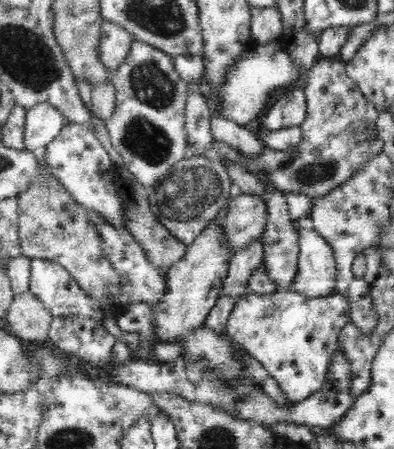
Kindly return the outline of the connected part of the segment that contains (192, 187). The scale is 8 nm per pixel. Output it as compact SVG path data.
M192 156L178 161L147 189L150 210L157 221L165 226L181 243L191 245L201 231L219 215L230 199L232 179L221 161L211 161L205 156Z

